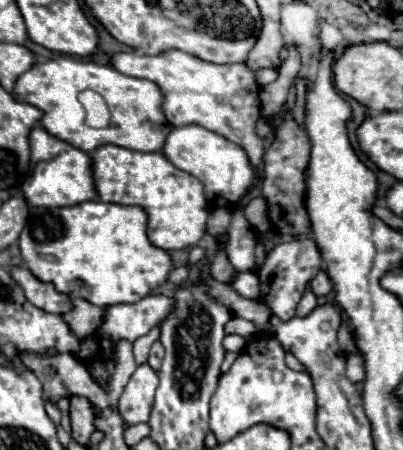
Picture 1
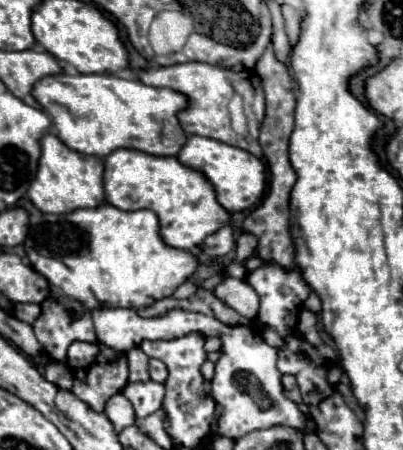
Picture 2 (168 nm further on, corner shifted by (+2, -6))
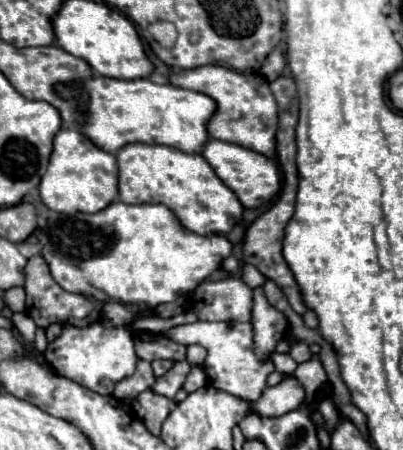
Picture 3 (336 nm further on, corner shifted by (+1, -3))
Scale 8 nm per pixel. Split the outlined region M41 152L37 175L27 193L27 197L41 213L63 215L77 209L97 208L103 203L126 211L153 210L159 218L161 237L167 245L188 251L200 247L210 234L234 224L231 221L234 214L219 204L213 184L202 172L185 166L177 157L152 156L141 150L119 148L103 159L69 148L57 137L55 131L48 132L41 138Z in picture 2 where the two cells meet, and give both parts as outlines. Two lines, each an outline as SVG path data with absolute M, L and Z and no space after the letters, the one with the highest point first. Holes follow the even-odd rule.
M55 131L41 138L41 159L27 197L41 213L63 215L77 209L97 208L106 203L104 190L104 159L81 154L57 137Z
M119 148L105 157L104 166L106 203L126 211L153 210L159 218L161 237L173 248L193 251L196 247L200 247L203 240L210 234L234 224L234 221L231 221L234 214L229 213L219 204L213 184L202 172L185 166L177 157L152 156L141 150Z

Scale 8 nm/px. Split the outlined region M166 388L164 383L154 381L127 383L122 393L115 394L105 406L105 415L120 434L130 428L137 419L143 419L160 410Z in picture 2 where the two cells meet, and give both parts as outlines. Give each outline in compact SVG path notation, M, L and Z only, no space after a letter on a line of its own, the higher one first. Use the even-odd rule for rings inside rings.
M152 379L148 382L127 383L122 391L125 398L131 401L138 419L146 418L154 414L155 411L160 410L165 393L164 383Z
M122 393L115 394L115 396L111 397L104 411L119 434L123 429L130 428L138 419L135 414L135 409L131 405L131 401L125 398L125 395Z

